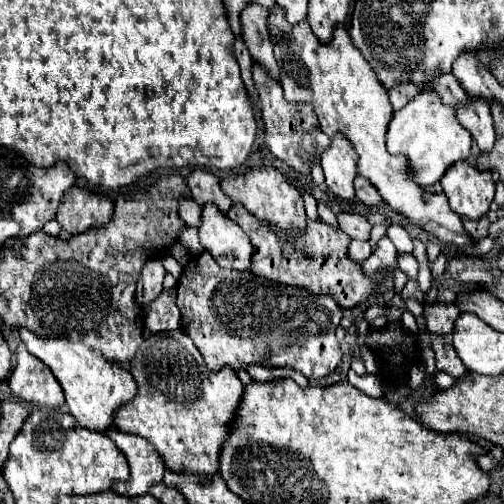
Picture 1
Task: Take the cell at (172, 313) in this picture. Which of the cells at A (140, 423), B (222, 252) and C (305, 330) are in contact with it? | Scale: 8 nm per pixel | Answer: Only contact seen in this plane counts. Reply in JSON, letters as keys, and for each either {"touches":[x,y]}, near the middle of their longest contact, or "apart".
{"A":{"touches":[166,329]},"B":"apart","C":{"touches":[178,307]}}

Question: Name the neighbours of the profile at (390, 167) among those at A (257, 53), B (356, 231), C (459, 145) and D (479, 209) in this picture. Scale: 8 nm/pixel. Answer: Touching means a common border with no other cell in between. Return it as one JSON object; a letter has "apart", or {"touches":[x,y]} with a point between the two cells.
{"A":{"touches":[272,45]},"B":"apart","C":{"touches":[400,153]},"D":{"touches":[450,205]}}

